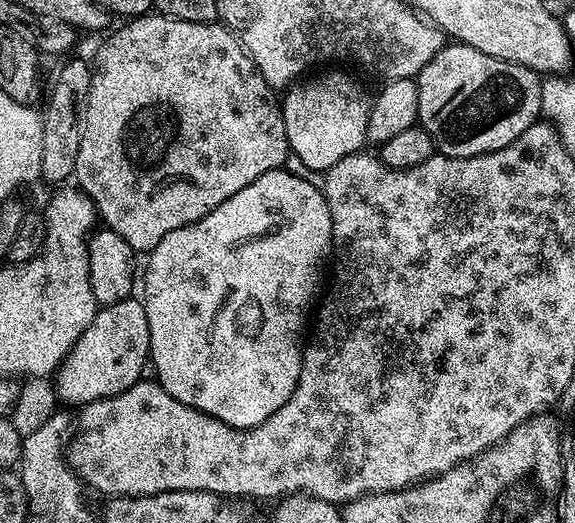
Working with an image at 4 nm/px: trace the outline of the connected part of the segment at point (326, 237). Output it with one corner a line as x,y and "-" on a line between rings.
283,167
280,169
273,169
264,175
260,175
260,179
256,179
248,187
244,187
244,191
236,191
236,195
232,195
232,199
224,199
224,203
220,203
220,207
216,207
216,211
208,211
208,215
204,215
204,219
200,219
188,227
180,227
176,231
168,231
168,235
164,235
164,239
160,239
160,243
156,243
156,247
150,250
148,256
145,258
145,261
147,260
146,278
144,278
143,281
141,278
140,281
140,300
142,304
146,306
148,331
150,332
149,364
152,366
152,373
154,369
155,374
153,373
153,376
156,378
158,384
164,387
164,391
168,391
168,395
172,395
172,399
180,399
180,403
188,403
188,407
196,407
200,411
204,411
208,415
220,419
225,425
231,425
234,429
251,429
260,423
264,423
264,419
268,419
268,415
272,415
272,411
280,411
280,407
284,407
284,403
288,403
288,399
292,399
292,391
296,391
296,383
300,379
300,367
302,366
302,350
304,348
304,333
302,337
302,328
306,325
306,316
308,316
309,313
311,316
312,310
315,308
316,302
323,292
322,268
324,268
325,265
327,268
334,248
332,215
328,211
325,192
323,192
319,186
317,189
312,182
305,181
304,178
297,177
296,174
289,173
288,170
289,168

